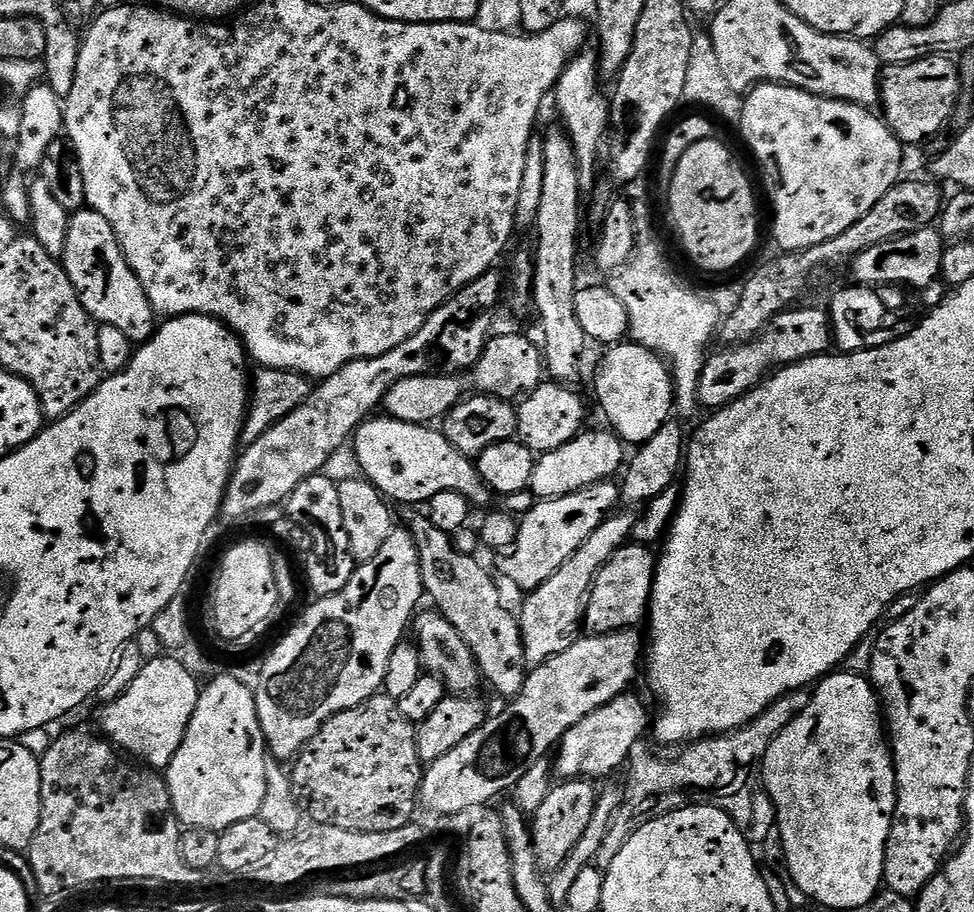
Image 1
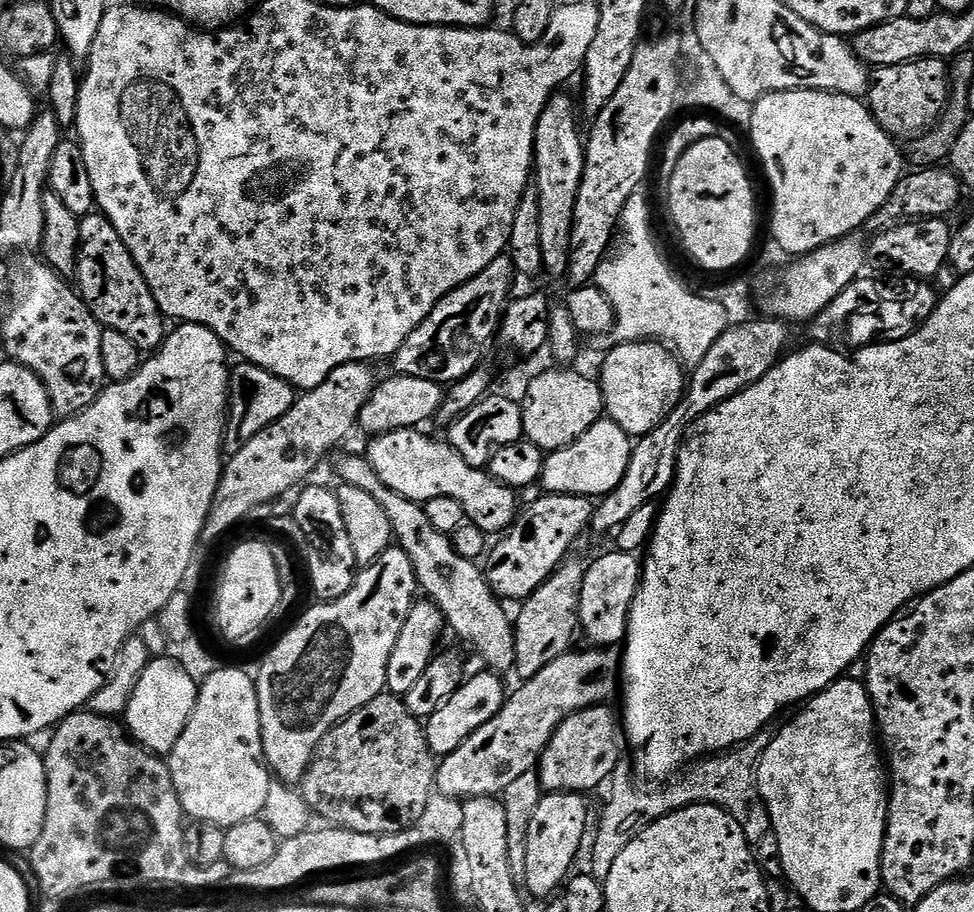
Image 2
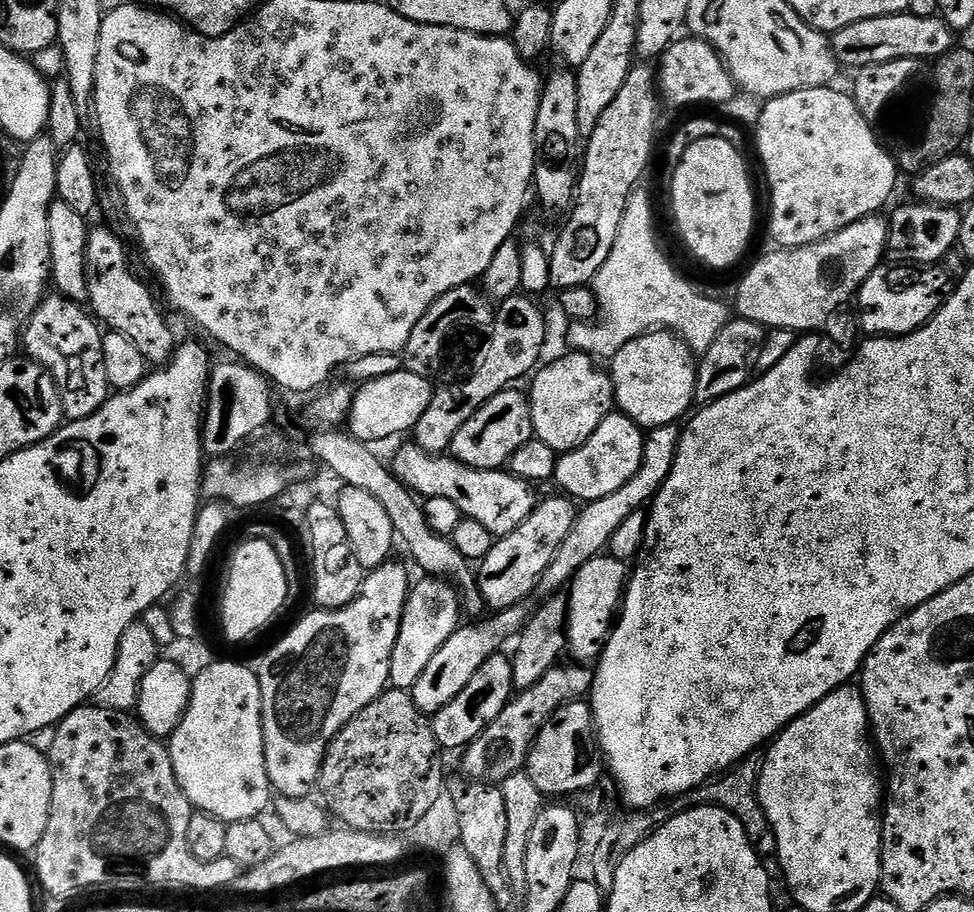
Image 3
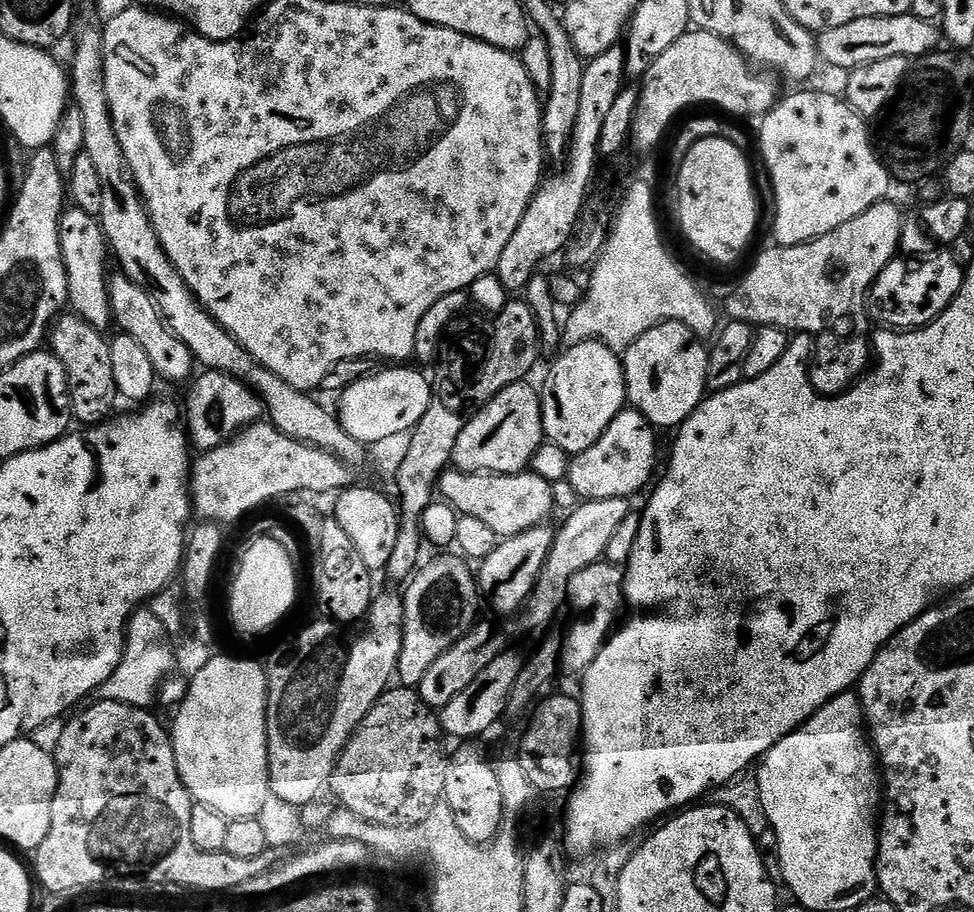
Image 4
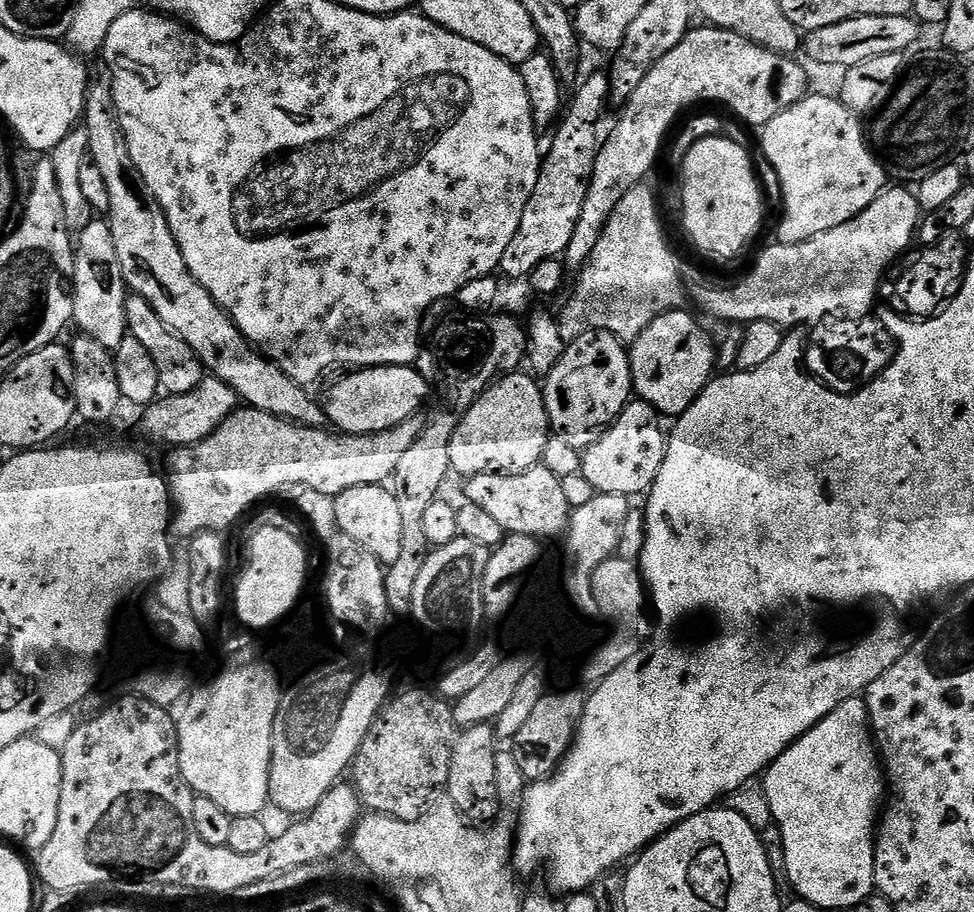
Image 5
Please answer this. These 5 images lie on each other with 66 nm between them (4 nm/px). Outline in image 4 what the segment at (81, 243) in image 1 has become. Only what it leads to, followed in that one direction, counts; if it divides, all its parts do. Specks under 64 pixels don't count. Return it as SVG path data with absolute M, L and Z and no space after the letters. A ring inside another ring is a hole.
M116 274L109 279L108 297L112 303L115 327L120 327L117 329L123 335L132 336L134 342L139 342L146 349L146 354L161 381L169 380L172 384L180 384L183 380L188 382L193 379L198 368L195 354L190 350L190 346L186 346L186 342L182 342L172 333L164 316L156 309L156 303L146 290L142 290L142 286L135 284L129 276Z

